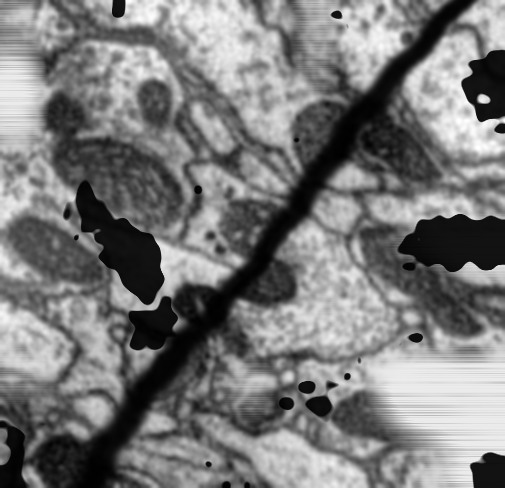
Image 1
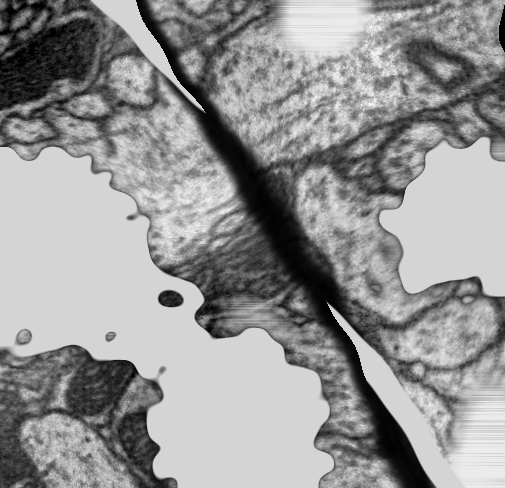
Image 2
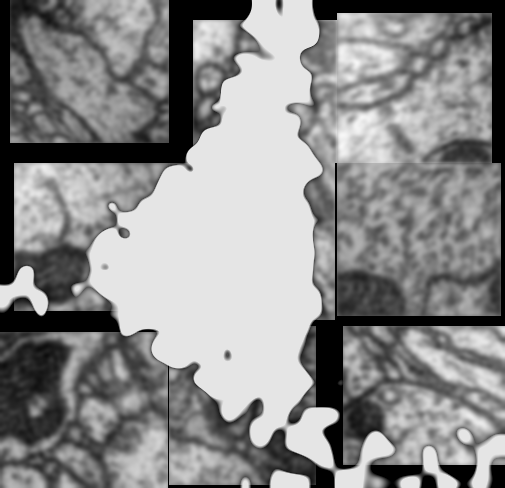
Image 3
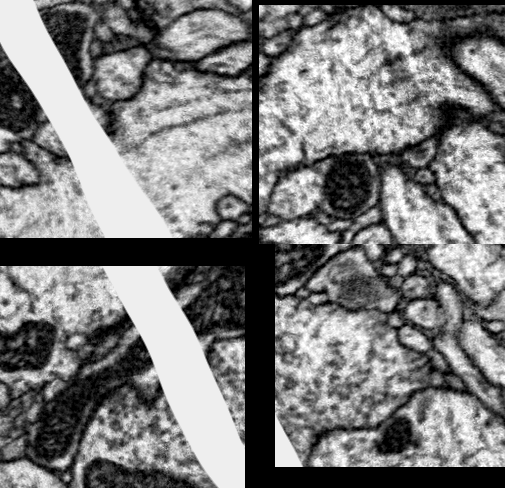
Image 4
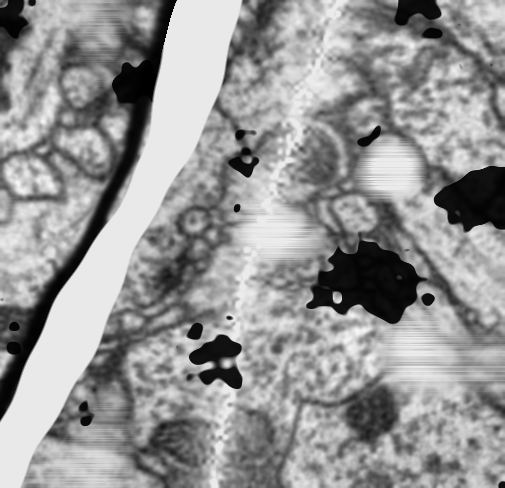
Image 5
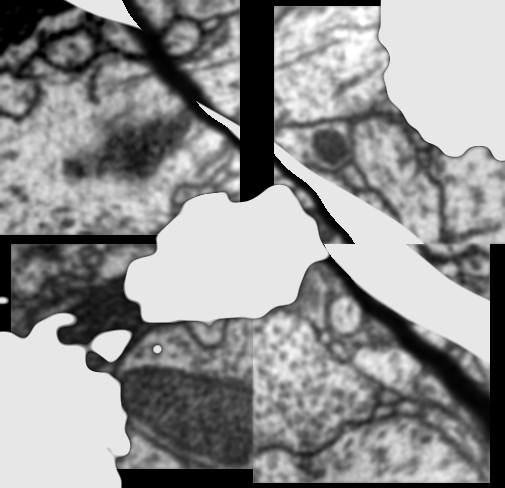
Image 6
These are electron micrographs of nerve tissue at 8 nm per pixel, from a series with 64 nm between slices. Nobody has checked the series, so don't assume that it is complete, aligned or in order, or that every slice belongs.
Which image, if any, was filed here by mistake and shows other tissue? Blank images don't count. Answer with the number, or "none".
1

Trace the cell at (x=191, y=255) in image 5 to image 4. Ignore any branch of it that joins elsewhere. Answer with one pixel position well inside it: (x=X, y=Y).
(x=225, y=229)

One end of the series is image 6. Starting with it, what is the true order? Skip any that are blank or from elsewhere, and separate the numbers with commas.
6, 2, 4, 3, 5

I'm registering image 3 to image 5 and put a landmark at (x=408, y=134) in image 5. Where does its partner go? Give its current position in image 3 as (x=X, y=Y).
(x=58, y=1)

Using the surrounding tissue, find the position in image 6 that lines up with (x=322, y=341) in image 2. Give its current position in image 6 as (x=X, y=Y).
(x=285, y=332)

